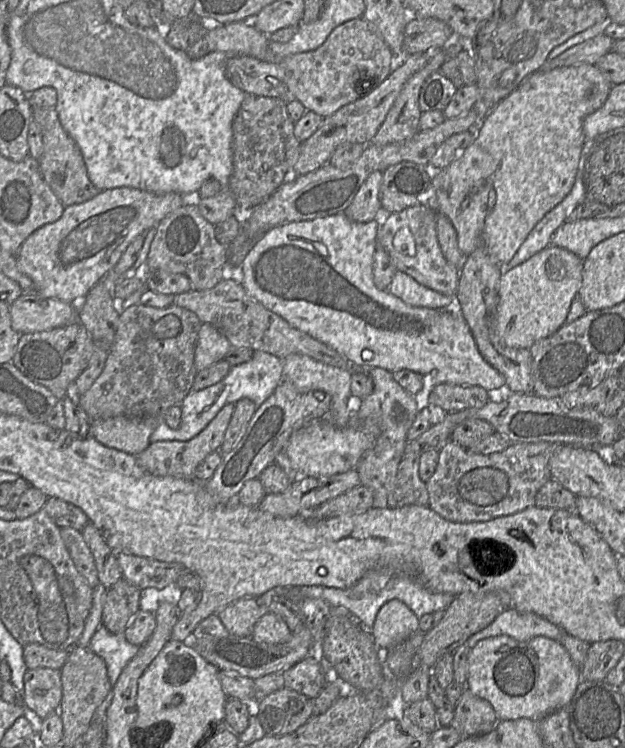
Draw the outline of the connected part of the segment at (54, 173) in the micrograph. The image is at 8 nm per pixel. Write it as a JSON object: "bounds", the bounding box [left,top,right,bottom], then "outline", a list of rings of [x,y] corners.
{"bounds":[32,107,101,207],"outline":[[[32,107],[32,113],[33,120],[40,124],[43,133],[43,153],[39,159],[40,171],[43,179],[49,185],[61,203],[66,207],[69,205],[85,202],[98,195],[101,191],[97,189],[89,180],[83,156],[77,144],[64,130],[56,109]]]}

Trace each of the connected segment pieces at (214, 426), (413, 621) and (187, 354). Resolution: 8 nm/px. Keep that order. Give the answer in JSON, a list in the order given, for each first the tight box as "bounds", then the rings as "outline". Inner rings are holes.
[{"bounds":[136,403,235,479],"outline":[[[234,403],[225,405],[215,418],[197,436],[188,441],[158,441],[136,455],[137,464],[147,473],[154,476],[174,476],[185,479],[195,479],[197,466],[207,455],[219,451],[224,435],[235,409]]]},{"bounds":[370,599,419,652],"outline":[[[393,599],[380,608],[370,634],[384,652],[417,631],[419,618],[404,602]]]},{"bounds":[79,304,202,420],"outline":[[[136,304],[120,310],[115,338],[109,349],[103,371],[92,386],[80,395],[79,406],[91,420],[115,416],[164,417],[169,408],[181,405],[192,390],[195,376],[198,373],[194,365],[194,356],[201,326],[202,322],[194,312],[174,304],[167,308]]]}]

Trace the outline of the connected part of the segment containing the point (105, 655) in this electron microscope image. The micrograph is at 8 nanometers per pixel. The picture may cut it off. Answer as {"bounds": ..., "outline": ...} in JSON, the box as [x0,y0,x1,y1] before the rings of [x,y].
{"bounds":[88,624,140,687],"outline":[[[101,624],[88,648],[104,660],[108,679],[113,687],[124,667],[137,655],[140,646],[129,643],[124,633],[113,634]]]}

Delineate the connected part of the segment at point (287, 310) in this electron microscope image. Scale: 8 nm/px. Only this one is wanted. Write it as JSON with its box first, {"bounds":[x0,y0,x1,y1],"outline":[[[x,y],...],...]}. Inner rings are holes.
{"bounds":[241,213,505,391],"outline":[[[338,213],[312,220],[295,221],[275,226],[265,232],[253,245],[243,259],[241,266],[243,279],[241,285],[246,293],[261,303],[264,307],[286,320],[292,327],[310,335],[314,339],[324,343],[335,350],[354,368],[383,368],[389,372],[410,370],[416,372],[429,383],[452,384],[461,386],[479,386],[486,391],[500,388],[505,384],[504,377],[479,353],[468,324],[455,309],[429,309],[413,307],[404,303],[401,299],[391,294],[387,289],[378,289],[373,280],[373,256],[377,248],[378,220],[359,223],[350,220],[344,213]],[[312,242],[319,242],[327,249],[327,255],[321,255],[313,247]]]}

